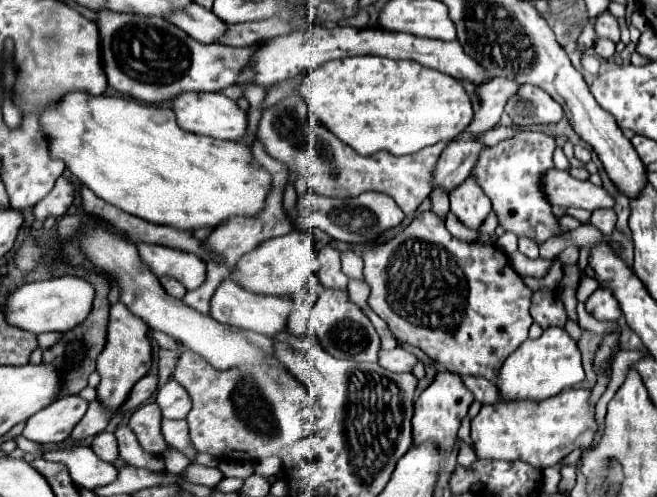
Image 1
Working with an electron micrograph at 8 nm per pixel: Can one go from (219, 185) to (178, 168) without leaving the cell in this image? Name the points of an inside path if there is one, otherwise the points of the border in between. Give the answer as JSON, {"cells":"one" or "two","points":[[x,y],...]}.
{"cells":"one","points":[[198,174]]}

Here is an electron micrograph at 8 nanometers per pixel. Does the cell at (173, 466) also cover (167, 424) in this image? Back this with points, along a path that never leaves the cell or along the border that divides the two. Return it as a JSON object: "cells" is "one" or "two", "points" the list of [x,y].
{"cells":"two","points":[[169,446],[176,449],[176,451],[183,453],[191,462]]}

